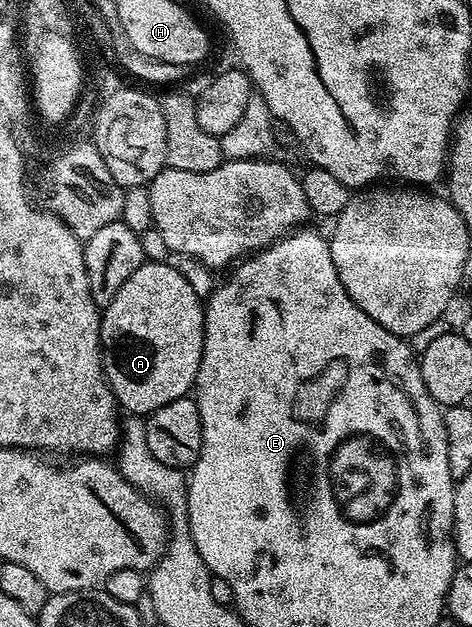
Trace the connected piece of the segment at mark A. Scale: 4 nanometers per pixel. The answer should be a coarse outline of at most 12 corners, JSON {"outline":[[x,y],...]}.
{"outline":[[145,261],[100,317],[104,375],[136,417],[195,388],[204,308]]}

